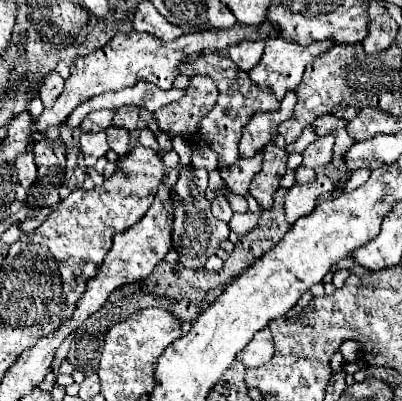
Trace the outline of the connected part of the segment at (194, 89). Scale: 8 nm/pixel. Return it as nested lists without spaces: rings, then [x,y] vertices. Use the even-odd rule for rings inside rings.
[[[196,75],[190,79],[190,85],[186,87],[186,95],[160,111],[156,111],[156,119],[162,131],[170,135],[192,135],[194,127],[200,123],[200,119],[214,107],[218,97],[218,89],[214,81],[206,75]]]

